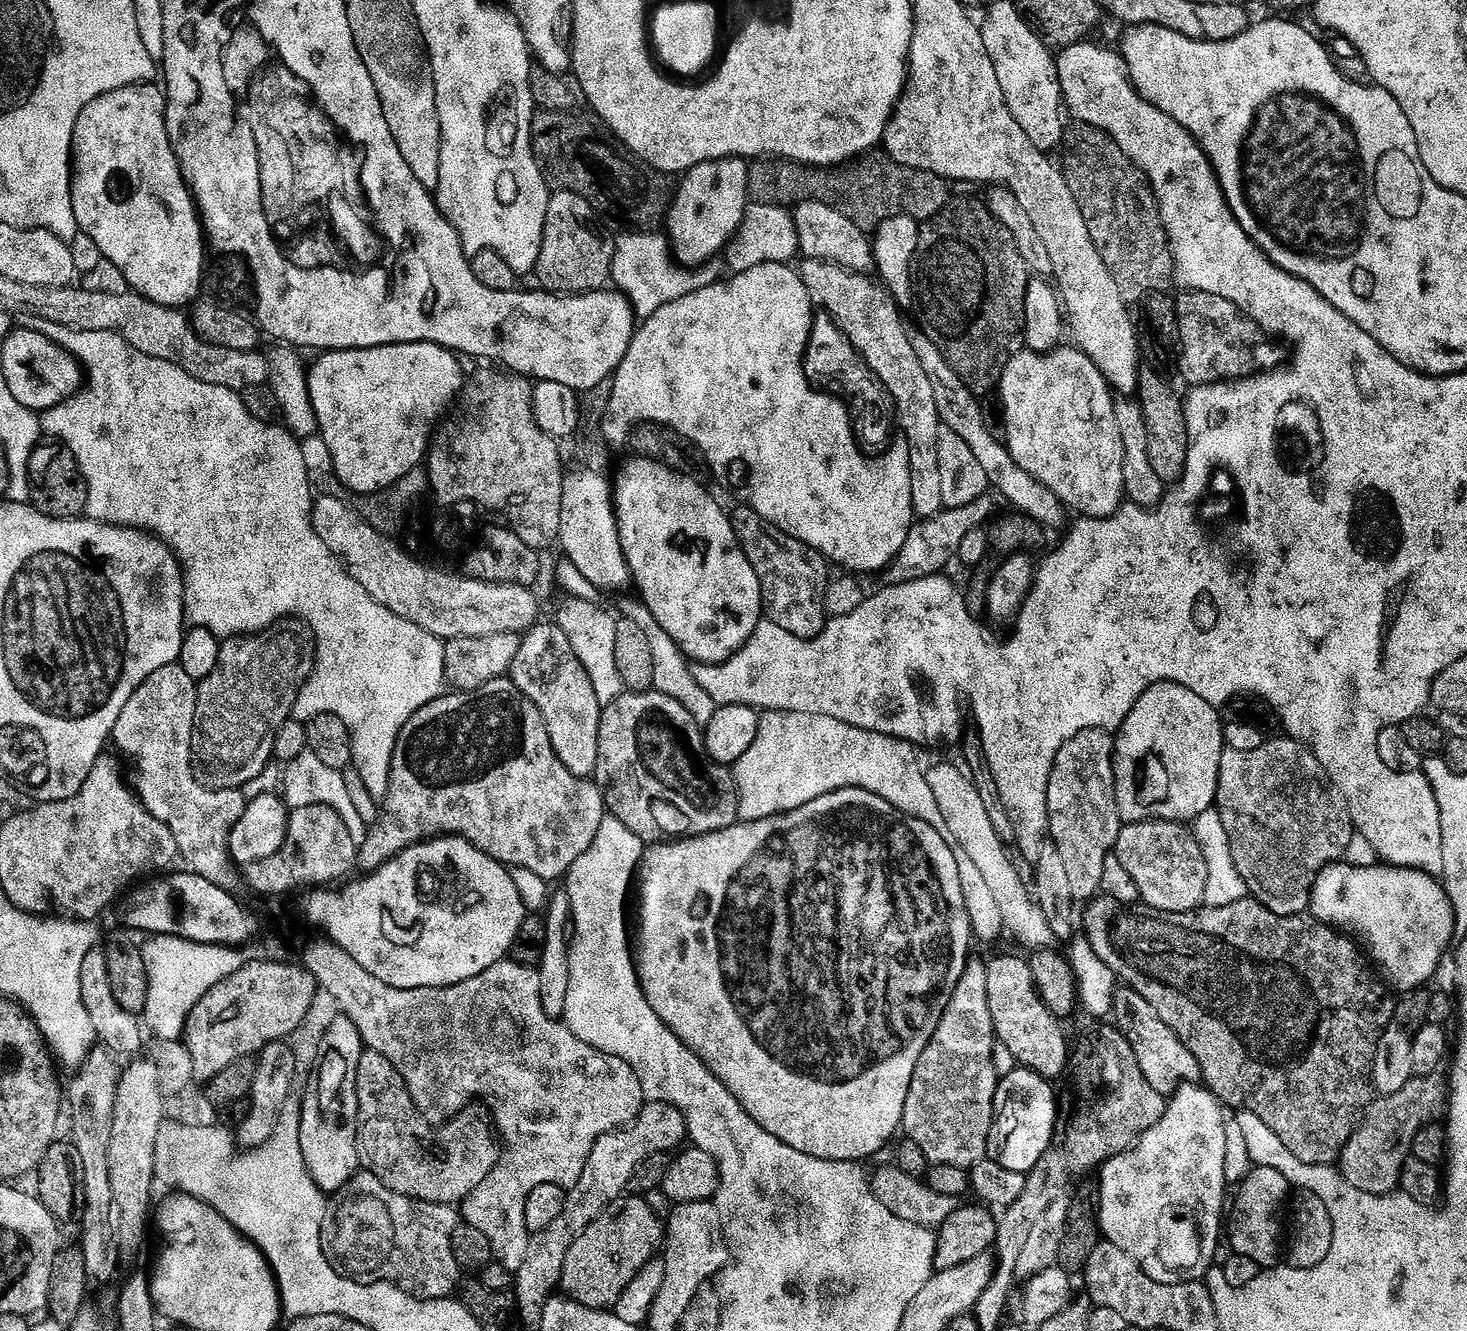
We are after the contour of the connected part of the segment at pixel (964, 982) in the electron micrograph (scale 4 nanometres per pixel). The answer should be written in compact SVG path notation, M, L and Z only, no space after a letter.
M969 959L965 973L962 974L961 981L958 982L957 989L954 990L953 998L944 1011L944 1016L940 1020L938 1030L934 1034L934 1038L926 1046L926 1050L922 1050L922 1058L918 1058L918 1066L914 1070L914 1078L910 1082L910 1094L906 1098L906 1106L904 1107L904 1122L902 1132L907 1139L917 1143L922 1148L922 1153L926 1154L926 1158L930 1164L941 1164L942 1166L958 1166L959 1168L973 1169L977 1164L981 1164L988 1156L988 1139L992 1133L992 1119L996 1117L996 1086L998 1083L998 1075L996 1076L996 1060L992 1055L998 1052L998 1041L996 1031L994 1030L994 1018L990 1018L990 998L988 997L988 966L982 959Z

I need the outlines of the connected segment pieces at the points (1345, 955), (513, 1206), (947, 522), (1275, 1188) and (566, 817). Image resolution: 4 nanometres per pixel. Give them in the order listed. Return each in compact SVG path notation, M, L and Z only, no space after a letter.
M1105 894L1097 895L1092 912L1089 913L1088 926L1082 930L1083 935L1092 938L1099 927L1104 928L1104 940L1091 941L1094 954L1098 954L1098 958L1106 962L1106 966L1110 966L1110 970L1127 987L1142 994L1142 998L1146 998L1146 1002L1154 1006L1158 1018L1162 1018L1162 1022L1166 1022L1166 1026L1170 1026L1170 1030L1178 1034L1186 1050L1190 1050L1190 1054L1194 1054L1198 1062L1203 1087L1229 1109L1236 1108L1235 1110L1243 1110L1262 1118L1262 1122L1266 1122L1266 1126L1270 1126L1270 1130L1278 1134L1278 1138L1284 1143L1286 1150L1294 1154L1294 1158L1307 1164L1335 1165L1350 1138L1360 1127L1362 1117L1374 1103L1372 1063L1376 1057L1378 1042L1388 1025L1393 1023L1397 1007L1397 1001L1390 1000L1391 998L1382 993L1378 987L1379 982L1365 971L1362 963L1365 953L1358 947L1357 941L1328 924L1323 924L1311 914L1279 916L1251 898L1230 902L1230 906L1204 906L1195 912L1163 912L1157 908L1146 907L1139 913L1120 909L1118 902L1117 898Z
M511 1157L506 1166L500 1168L492 1177L491 1183L481 1188L470 1202L462 1205L462 1216L470 1227L477 1227L490 1238L495 1259L513 1274L519 1272L526 1262L528 1249L532 1247L533 1237L526 1226L526 1202L530 1194L516 1188L516 1159Z
M985 494L969 505L941 511L940 515L933 516L931 520L917 523L909 532L902 550L887 569L887 583L905 584L918 578L940 576L943 568L959 553L962 538L966 538L966 534L970 534L975 528L984 528L993 519L991 516L996 504L990 497L991 495Z
M1253 1167L1252 1173L1244 1180L1236 1205L1231 1205L1226 1220L1226 1240L1232 1243L1231 1251L1237 1256L1254 1258L1261 1269L1277 1267L1282 1260L1280 1239L1286 1236L1286 1209L1290 1204L1290 1185L1288 1179L1273 1168Z
M510 678L492 680L487 686L479 688L476 692L453 691L451 694L440 696L434 702L422 706L410 722L400 731L400 738L395 745L396 753L390 762L392 770L392 785L388 791L388 799L382 808L382 815L379 824L369 831L368 836L358 848L358 868L361 873L367 874L377 872L387 860L392 860L398 853L405 852L407 848L413 848L415 844L423 844L426 840L435 840L441 836L459 836L470 841L478 850L486 855L492 856L498 863L507 866L509 869L525 868L538 878L549 882L555 880L563 881L568 871L586 854L586 850L592 848L594 838L598 838L598 826L602 826L606 815L604 796L600 788L591 779L581 778L570 774L566 766L558 758L554 746L550 742L548 727L544 721L544 715L536 709L534 702L525 700L523 696L516 693L516 684Z

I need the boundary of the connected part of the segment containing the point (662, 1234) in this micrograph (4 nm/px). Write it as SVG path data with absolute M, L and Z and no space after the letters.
M633 1194L613 1202L603 1214L576 1239L566 1254L562 1288L573 1300L587 1308L615 1309L618 1298L634 1282L646 1265L657 1259L666 1244L666 1224L644 1200Z

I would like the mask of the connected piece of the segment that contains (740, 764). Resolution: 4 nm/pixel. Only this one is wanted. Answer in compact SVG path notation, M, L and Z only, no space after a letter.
M764 712L754 746L750 746L734 766L736 789L740 795L739 819L781 816L783 812L806 806L806 802L814 802L814 798L822 798L822 794L843 788L861 788L878 794L878 798L890 802L899 812L934 826L934 830L948 838L950 826L942 810L938 810L925 765L920 765L916 752L919 751L905 740L858 730L846 726L846 722L838 722L838 718L826 718L822 714Z

